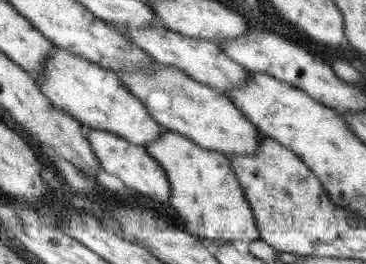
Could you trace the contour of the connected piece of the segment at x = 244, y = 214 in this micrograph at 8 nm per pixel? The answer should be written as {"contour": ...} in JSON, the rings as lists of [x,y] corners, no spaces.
{"contour":[[[164,130],[155,142],[145,147],[145,151],[164,167],[172,187],[169,204],[182,218],[190,234],[206,238],[210,245],[231,245],[238,240],[250,244],[258,240],[252,209],[240,189],[234,169],[230,168],[227,155],[205,150],[170,130]]]}

